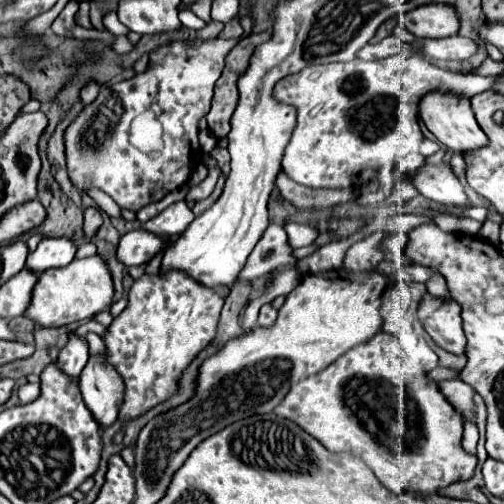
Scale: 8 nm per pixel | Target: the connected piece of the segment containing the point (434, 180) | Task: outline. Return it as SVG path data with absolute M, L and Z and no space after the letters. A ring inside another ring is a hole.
M445 163L425 165L425 167L417 169L413 181L421 195L425 195L427 199L431 199L439 205L457 207L457 209L471 207L461 181L451 171L451 167Z

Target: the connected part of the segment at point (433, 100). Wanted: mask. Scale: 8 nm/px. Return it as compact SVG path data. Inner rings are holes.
M429 91L419 99L419 119L451 151L467 151L483 145L483 133L475 123L469 99L451 91Z

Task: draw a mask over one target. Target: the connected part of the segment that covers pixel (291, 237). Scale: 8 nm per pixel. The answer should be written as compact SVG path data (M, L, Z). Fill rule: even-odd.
M285 223L283 225L285 233L287 233L287 241L293 249L297 247L305 247L305 245L311 245L315 239L317 239L317 231L309 225L301 225L301 223Z

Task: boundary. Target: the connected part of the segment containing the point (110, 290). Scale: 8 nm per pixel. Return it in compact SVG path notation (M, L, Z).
M101 255L87 259L75 259L65 267L47 269L39 275L39 283L33 291L33 301L25 315L43 327L63 327L91 319L99 311L109 309L115 295L113 275Z

